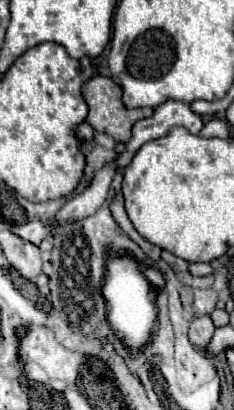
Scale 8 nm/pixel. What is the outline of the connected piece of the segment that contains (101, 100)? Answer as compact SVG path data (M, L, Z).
M101 75L91 77L83 85L83 97L89 99L87 103L89 115L85 121L95 131L107 133L119 143L127 143L131 139L133 123L143 117L151 117L153 109L151 107L133 109L133 111L125 109L121 101L121 91L123 89L109 77L101 77Z

